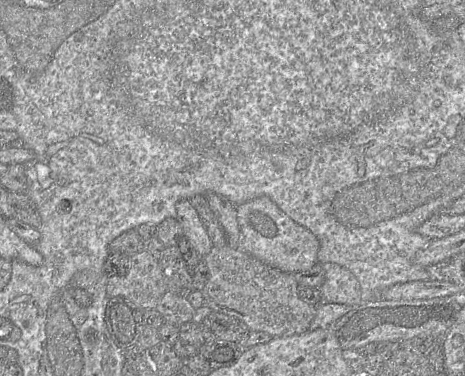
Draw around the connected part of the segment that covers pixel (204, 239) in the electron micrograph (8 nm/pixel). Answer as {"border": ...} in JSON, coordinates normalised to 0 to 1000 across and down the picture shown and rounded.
{"border":[[[389,532],[381,540],[378,582],[394,609],[396,628],[406,636],[426,676],[432,684],[449,676],[460,649],[406,532]]]}

